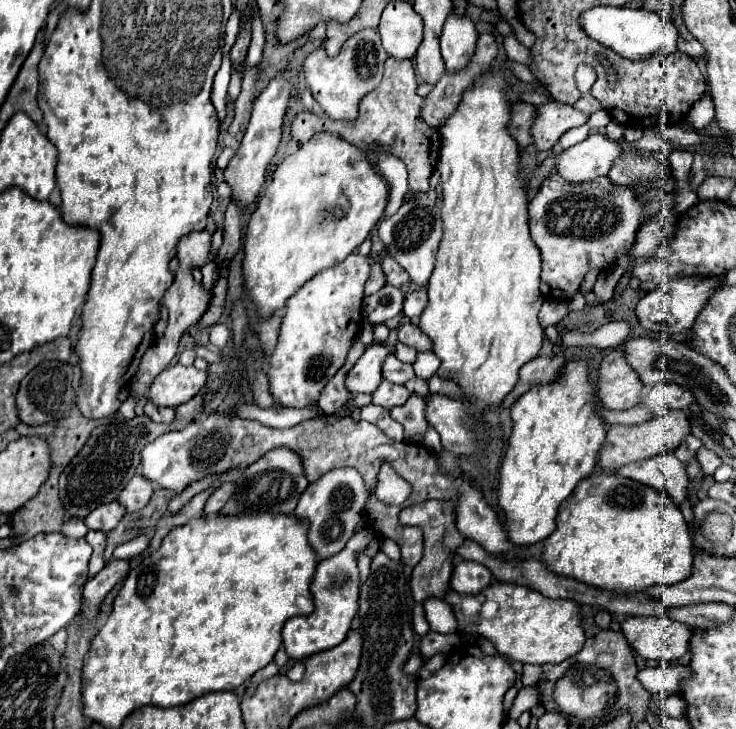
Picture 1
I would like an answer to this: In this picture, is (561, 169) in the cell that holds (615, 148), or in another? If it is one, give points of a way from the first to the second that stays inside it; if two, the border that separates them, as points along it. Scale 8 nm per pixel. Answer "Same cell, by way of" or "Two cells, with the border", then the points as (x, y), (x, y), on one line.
Same cell, by way of (588, 160)

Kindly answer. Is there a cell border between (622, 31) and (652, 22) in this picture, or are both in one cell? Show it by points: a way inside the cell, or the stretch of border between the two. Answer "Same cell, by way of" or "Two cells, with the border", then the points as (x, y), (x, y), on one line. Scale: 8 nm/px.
Same cell, by way of (637, 32)

